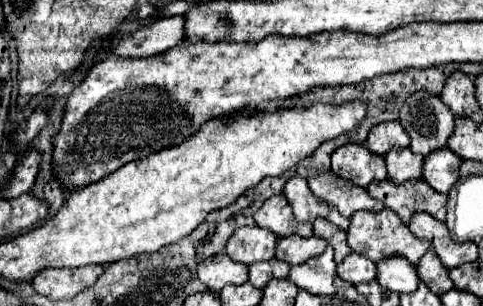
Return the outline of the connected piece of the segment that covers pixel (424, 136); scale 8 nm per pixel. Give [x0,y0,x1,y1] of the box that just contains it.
[399,95,453,155]

